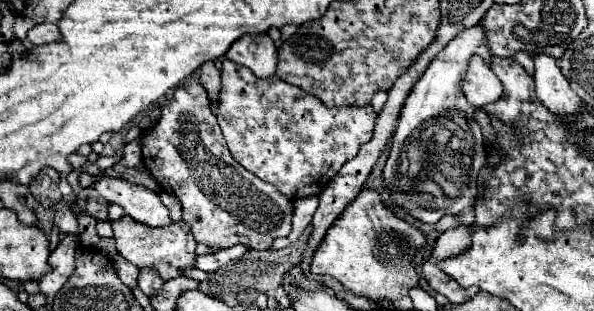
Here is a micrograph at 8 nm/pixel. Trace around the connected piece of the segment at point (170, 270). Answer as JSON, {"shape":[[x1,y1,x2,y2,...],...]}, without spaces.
{"shape":[[125,216,121,220,111,222,111,226,113,226,113,232,115,232,115,248,117,248,117,252,125,260,135,264,137,268,153,266,153,268,157,268,157,272,161,274,163,280,171,280,171,278,181,276,183,268,193,268,197,242,195,242,189,226,183,220,173,222,171,226,149,228,145,224,133,222,129,216]]}

